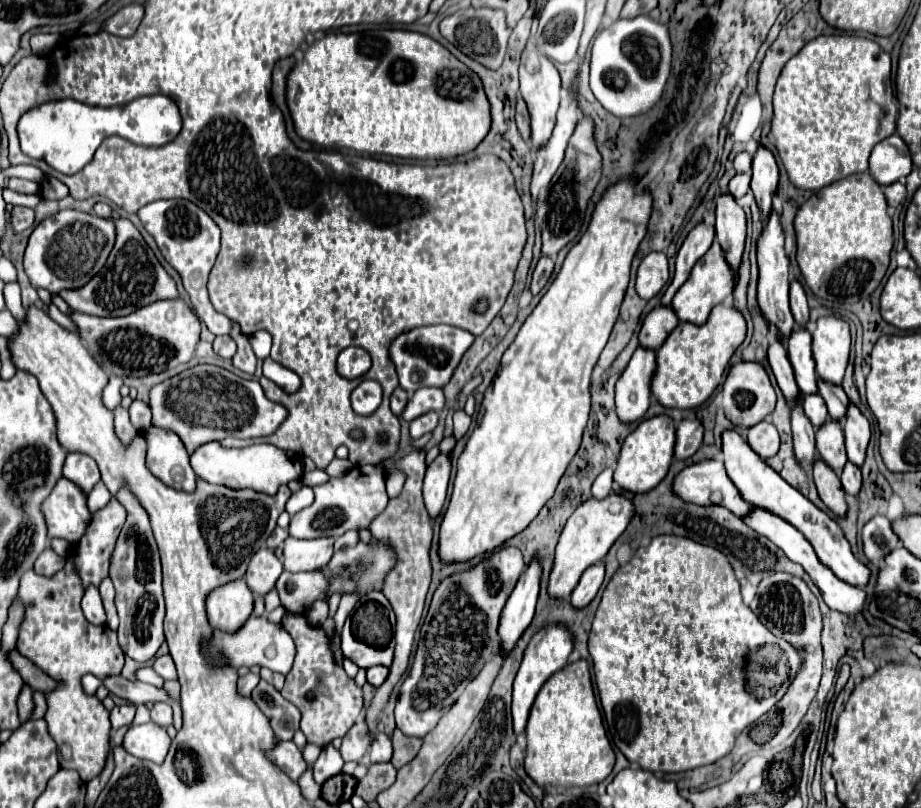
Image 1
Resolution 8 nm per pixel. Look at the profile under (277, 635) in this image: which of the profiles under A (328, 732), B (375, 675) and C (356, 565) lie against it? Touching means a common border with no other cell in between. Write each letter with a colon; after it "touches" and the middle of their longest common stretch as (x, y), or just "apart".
A: touches (294, 646)
B: apart
C: apart

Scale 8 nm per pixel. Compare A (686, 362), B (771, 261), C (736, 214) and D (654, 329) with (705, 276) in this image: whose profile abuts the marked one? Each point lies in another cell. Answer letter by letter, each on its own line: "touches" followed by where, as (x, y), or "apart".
A: touches (706, 319)
B: apart
C: touches (724, 255)
D: touches (675, 312)

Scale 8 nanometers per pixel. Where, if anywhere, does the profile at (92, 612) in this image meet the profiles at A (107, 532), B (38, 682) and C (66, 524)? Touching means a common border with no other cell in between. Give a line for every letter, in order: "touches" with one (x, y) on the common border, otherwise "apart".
A: touches (92, 586)
B: apart
C: apart

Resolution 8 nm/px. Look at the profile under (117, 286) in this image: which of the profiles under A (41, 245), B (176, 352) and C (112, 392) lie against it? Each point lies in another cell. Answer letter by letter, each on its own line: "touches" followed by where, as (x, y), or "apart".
A: touches (103, 264)
B: touches (124, 315)
C: apart

